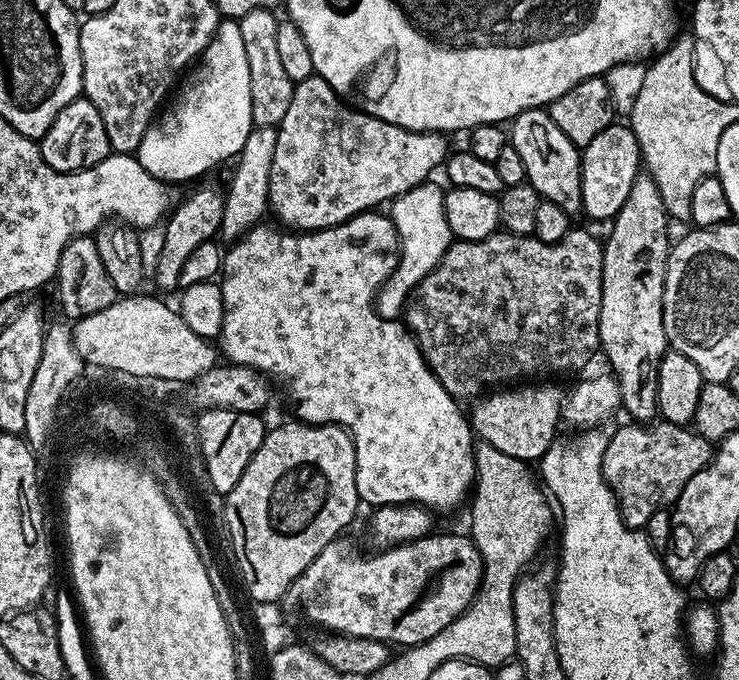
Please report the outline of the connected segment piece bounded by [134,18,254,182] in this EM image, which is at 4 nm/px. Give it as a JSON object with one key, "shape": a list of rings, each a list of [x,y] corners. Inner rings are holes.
{"shape":[[[221,19],[212,41],[204,47],[191,72],[192,81],[171,97],[170,103],[159,113],[158,122],[149,124],[134,153],[138,163],[150,175],[165,182],[190,180],[210,171],[223,160],[231,161],[240,155],[254,127],[250,102],[250,62],[246,62],[242,30],[235,19]]]}

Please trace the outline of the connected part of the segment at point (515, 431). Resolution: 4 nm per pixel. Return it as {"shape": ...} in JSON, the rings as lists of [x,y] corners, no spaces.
{"shape":[[[548,384],[542,385],[541,388],[516,388],[513,392],[504,391],[508,390],[493,391],[496,392],[493,396],[485,395],[473,403],[477,404],[473,406],[472,412],[470,411],[470,427],[483,443],[494,446],[494,450],[502,450],[502,454],[510,454],[510,458],[539,462],[557,439],[556,427],[562,424],[562,396],[560,400],[559,390],[551,388]]]}

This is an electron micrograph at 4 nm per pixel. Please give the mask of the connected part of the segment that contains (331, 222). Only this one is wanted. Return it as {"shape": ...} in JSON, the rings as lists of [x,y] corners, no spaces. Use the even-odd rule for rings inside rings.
{"shape":[[[305,75],[295,81],[286,118],[282,118],[276,128],[274,162],[270,162],[268,186],[271,215],[276,215],[285,229],[303,234],[332,228],[335,224],[344,224],[359,216],[361,212],[379,209],[403,192],[425,183],[431,177],[428,175],[445,163],[450,147],[444,140],[447,139],[435,132],[413,132],[411,128],[399,128],[397,124],[379,120],[369,112],[349,106],[321,76]]]}

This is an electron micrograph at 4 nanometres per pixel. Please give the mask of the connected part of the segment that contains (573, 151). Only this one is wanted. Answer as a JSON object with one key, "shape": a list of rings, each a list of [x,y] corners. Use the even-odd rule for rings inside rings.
{"shape":[[[531,108],[525,112],[519,112],[510,124],[510,142],[514,146],[514,150],[518,150],[518,154],[522,154],[522,166],[526,166],[527,183],[534,186],[537,194],[543,199],[562,206],[562,210],[566,210],[568,216],[579,217],[582,212],[580,199],[582,152],[570,142],[570,138],[566,138],[566,134],[562,134],[562,130],[558,130],[558,126],[554,126],[550,114],[544,108]]]}

